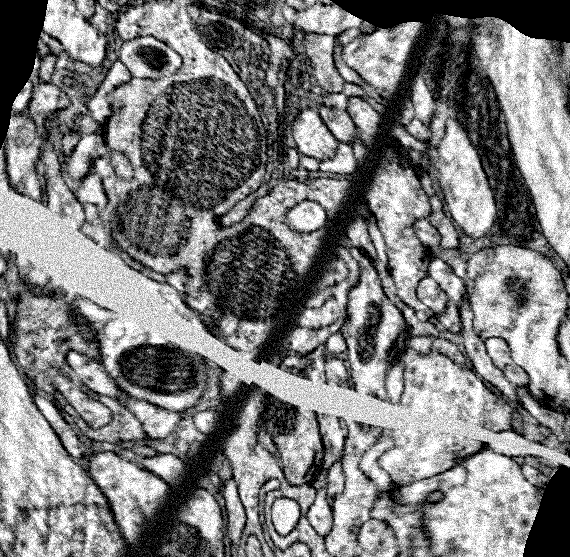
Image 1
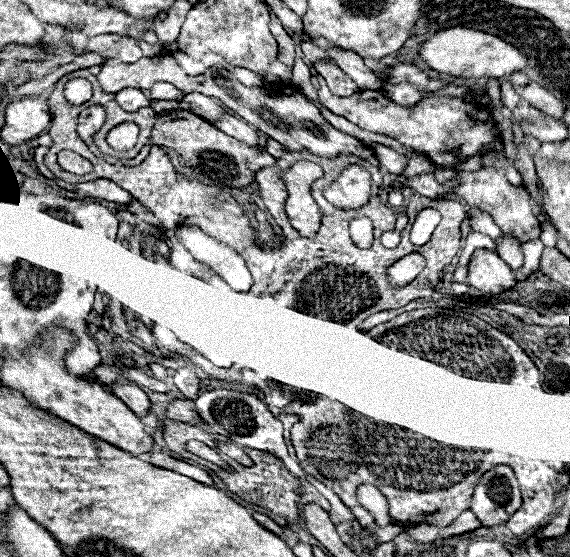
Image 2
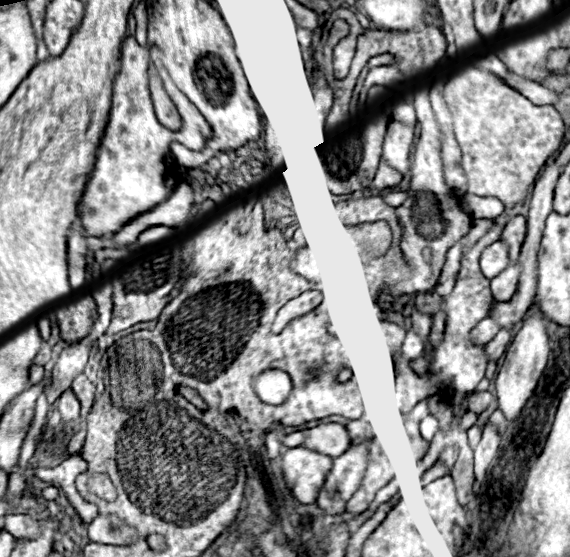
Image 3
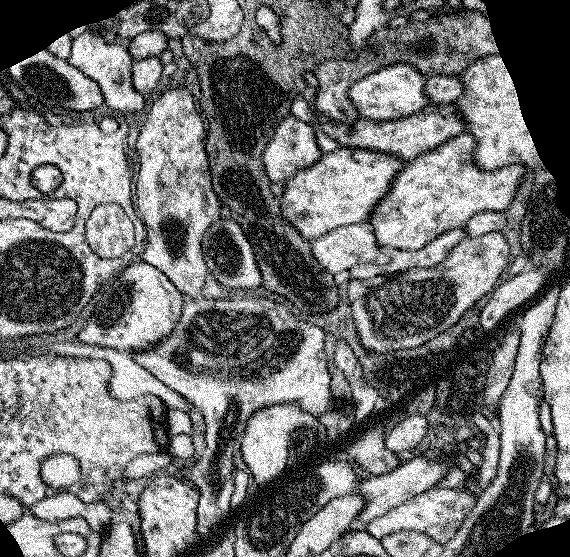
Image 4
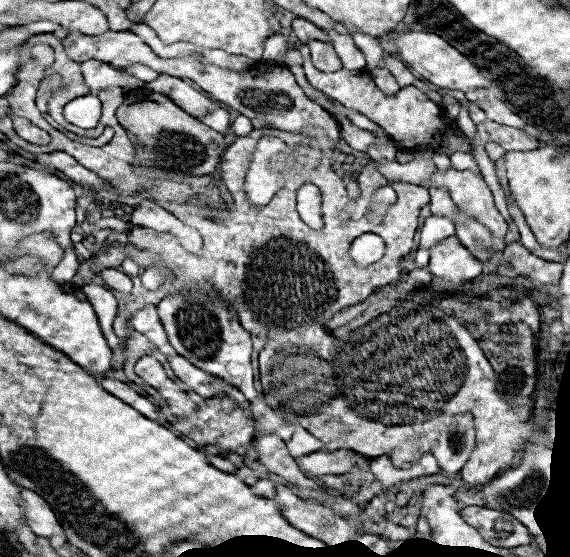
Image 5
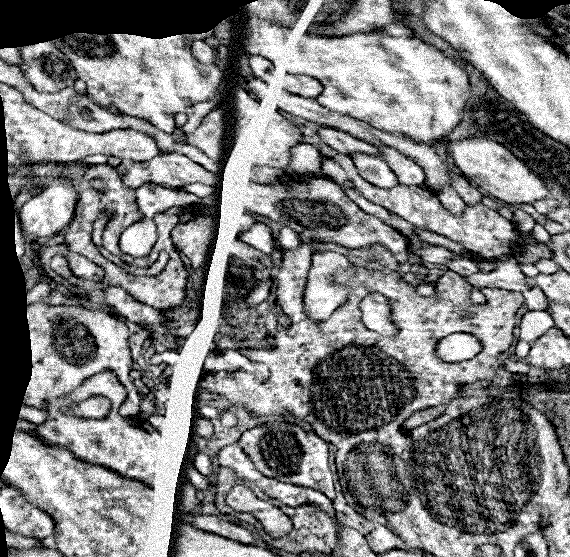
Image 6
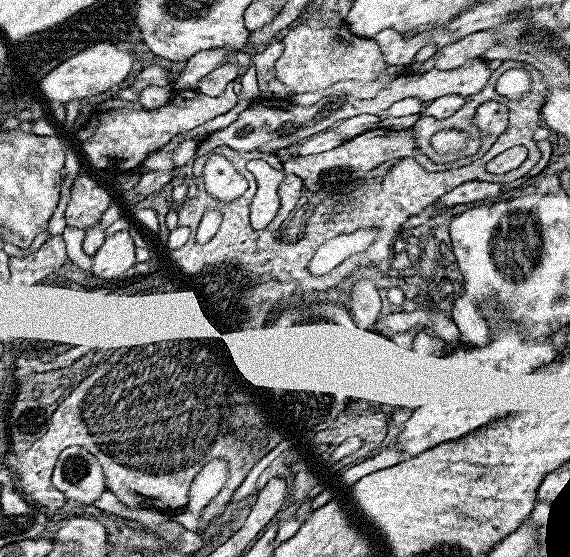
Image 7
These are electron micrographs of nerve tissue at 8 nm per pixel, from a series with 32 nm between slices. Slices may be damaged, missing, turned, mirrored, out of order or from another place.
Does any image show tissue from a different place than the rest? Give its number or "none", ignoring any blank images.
4

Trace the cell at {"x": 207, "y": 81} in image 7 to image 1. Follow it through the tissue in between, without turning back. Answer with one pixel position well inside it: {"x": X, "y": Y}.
{"x": 430, "y": 294}

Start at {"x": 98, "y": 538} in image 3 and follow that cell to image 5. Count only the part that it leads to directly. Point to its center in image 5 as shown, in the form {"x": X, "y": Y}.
{"x": 455, "y": 444}

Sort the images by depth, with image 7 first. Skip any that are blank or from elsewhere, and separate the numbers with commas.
7, 2, 1, 5, 6, 3

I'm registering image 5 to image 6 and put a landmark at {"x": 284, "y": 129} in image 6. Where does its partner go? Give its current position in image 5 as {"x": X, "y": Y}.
{"x": 267, "y": 18}

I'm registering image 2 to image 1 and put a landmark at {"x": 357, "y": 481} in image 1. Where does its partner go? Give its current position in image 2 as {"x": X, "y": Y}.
{"x": 173, "y": 74}

